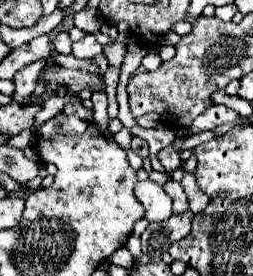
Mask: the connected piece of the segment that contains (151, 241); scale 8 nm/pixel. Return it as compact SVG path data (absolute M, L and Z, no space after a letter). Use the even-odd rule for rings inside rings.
M190 210L182 214L172 214L166 222L152 222L142 232L142 252L150 256L162 256L176 240L190 234L194 214Z

